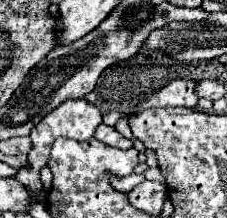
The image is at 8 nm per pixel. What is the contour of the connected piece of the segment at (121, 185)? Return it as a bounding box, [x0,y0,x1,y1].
[110,173,144,193]

